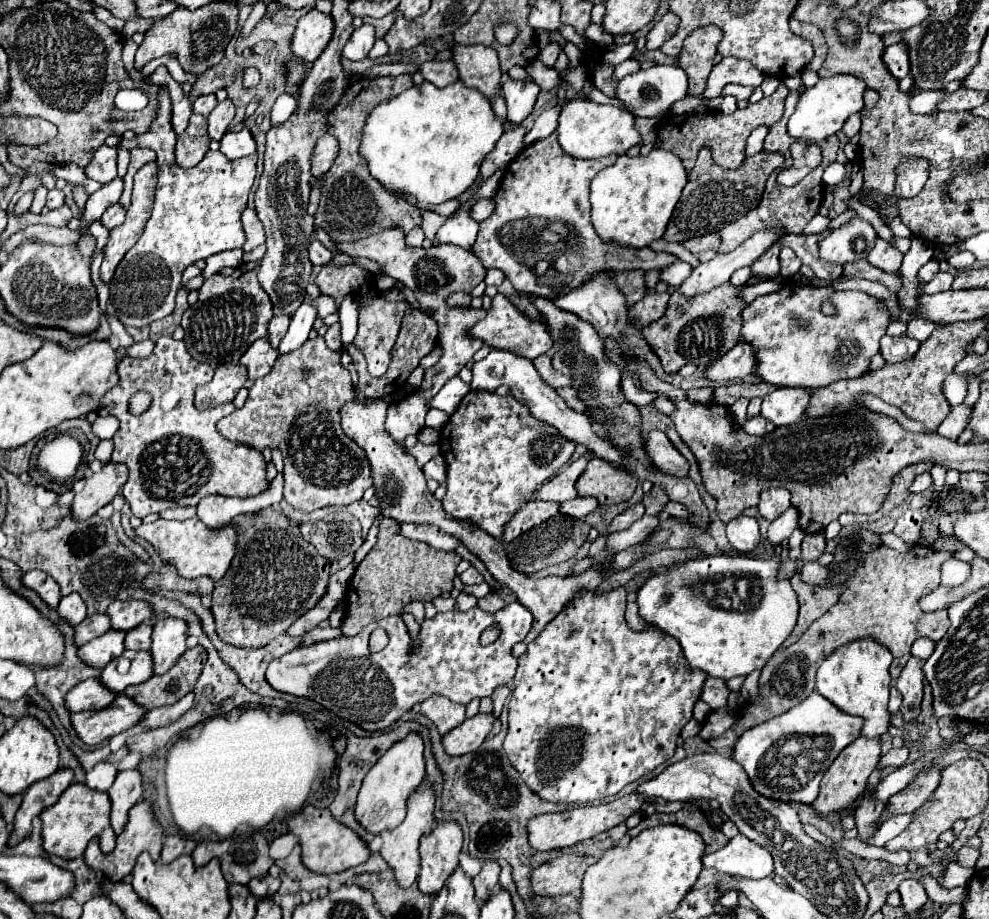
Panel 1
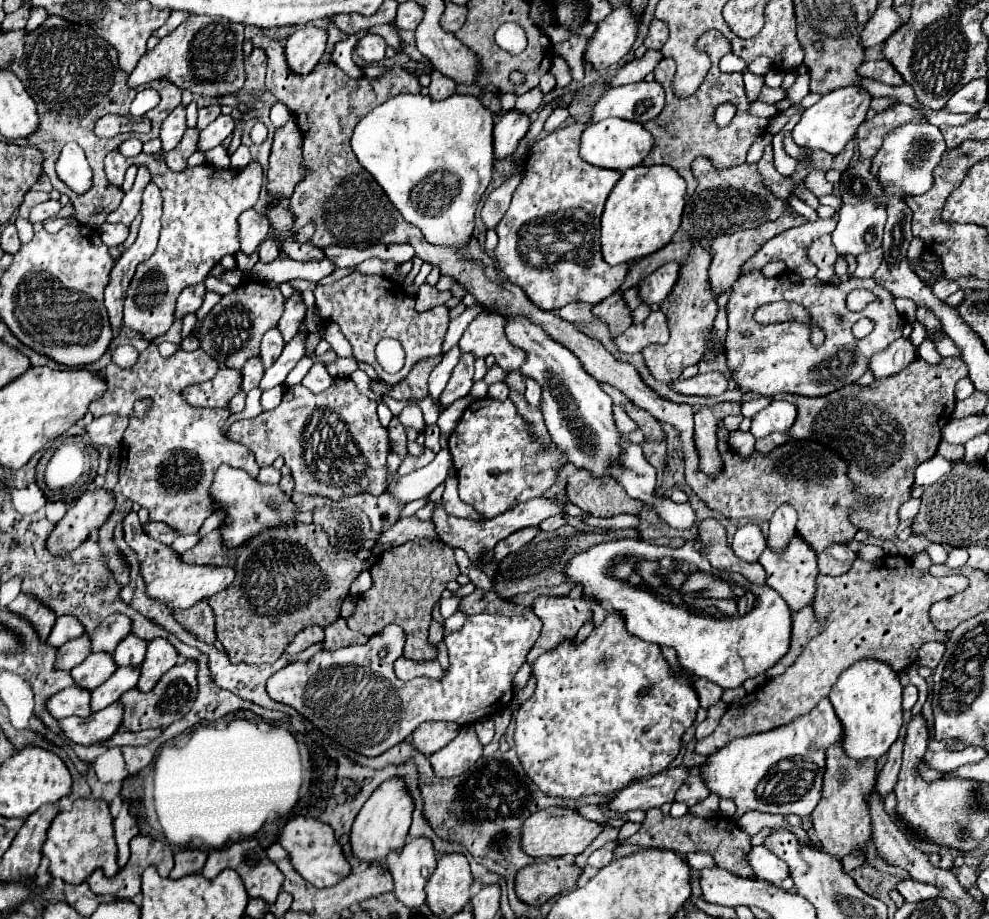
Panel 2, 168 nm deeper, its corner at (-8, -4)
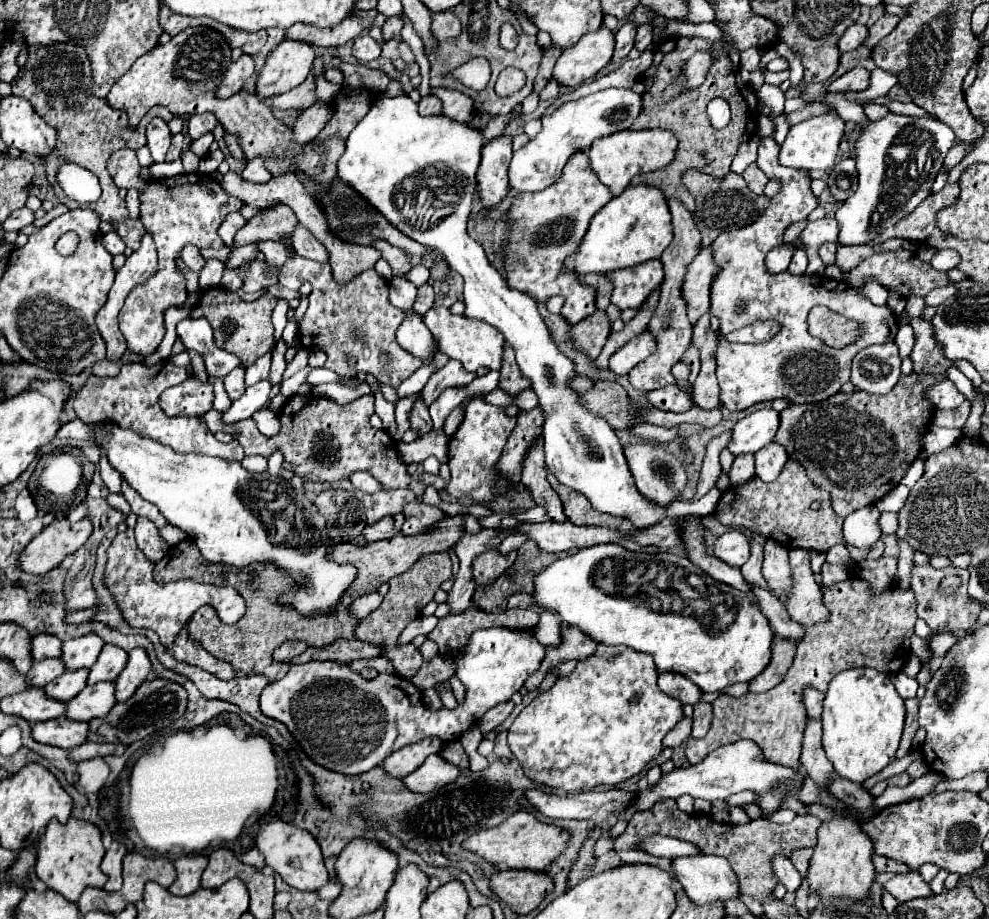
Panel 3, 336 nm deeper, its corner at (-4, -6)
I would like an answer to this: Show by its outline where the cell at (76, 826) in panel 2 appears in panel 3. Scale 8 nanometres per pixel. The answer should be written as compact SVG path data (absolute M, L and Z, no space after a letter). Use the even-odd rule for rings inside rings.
M70 817L68 823L60 823L52 819L46 831L38 839L38 859L36 859L36 875L56 893L66 897L68 901L78 901L80 893L86 887L104 887L108 877L102 873L100 863L104 857L102 831L98 825L82 819Z

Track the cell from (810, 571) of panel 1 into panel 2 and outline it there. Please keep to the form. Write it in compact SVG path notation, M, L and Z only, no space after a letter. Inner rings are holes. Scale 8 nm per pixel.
M884 555L876 561L856 559L848 573L840 577L820 575L816 583L818 593L814 599L814 611L824 625L822 633L804 647L804 653L786 669L786 673L770 679L762 689L748 693L738 703L728 705L716 731L696 741L694 751L698 755L708 757L736 737L764 733L810 713L820 699L828 697L838 675L856 661L884 661L900 673L916 661L922 643L946 641L944 631L930 627L928 609L932 603L960 593L966 587L966 577L932 577L928 571L922 573L920 569L914 569L902 555Z

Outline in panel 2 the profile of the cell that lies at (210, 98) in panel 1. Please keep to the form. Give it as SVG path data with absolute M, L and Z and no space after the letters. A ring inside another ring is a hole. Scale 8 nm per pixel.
M214 101L202 109L198 109L198 129L208 127L220 115L220 105Z

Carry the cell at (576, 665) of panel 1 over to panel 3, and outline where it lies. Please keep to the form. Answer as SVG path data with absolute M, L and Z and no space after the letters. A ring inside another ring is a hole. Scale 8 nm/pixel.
M598 643L596 653L580 661L576 669L560 677L554 687L538 693L530 705L526 705L508 729L508 745L516 759L520 761L524 775L534 783L562 789L566 793L588 791L590 787L616 787L622 781L638 775L650 761L654 761L664 745L664 735L684 717L682 703L662 693L656 685L656 663L648 653L634 651L626 645L604 645ZM632 695L640 695L638 705L630 705Z

